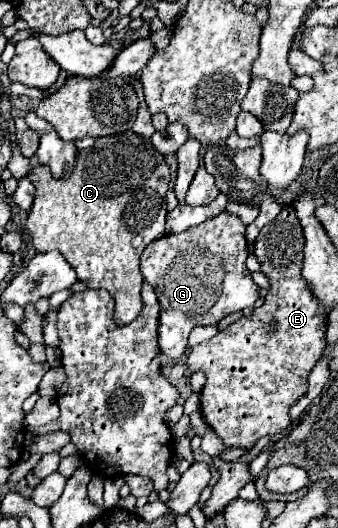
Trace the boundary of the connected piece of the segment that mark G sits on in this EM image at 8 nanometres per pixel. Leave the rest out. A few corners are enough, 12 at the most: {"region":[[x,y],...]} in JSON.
{"region":[[228,212],[144,248],[158,344],[254,306],[246,226]]}

